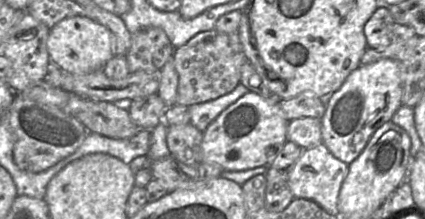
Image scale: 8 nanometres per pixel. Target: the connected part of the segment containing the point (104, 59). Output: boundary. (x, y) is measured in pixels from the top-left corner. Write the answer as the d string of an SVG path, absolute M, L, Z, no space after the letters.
M83 16L65 18L51 28L47 48L52 63L75 74L104 69L106 63L115 56L112 52L112 33L109 29Z

